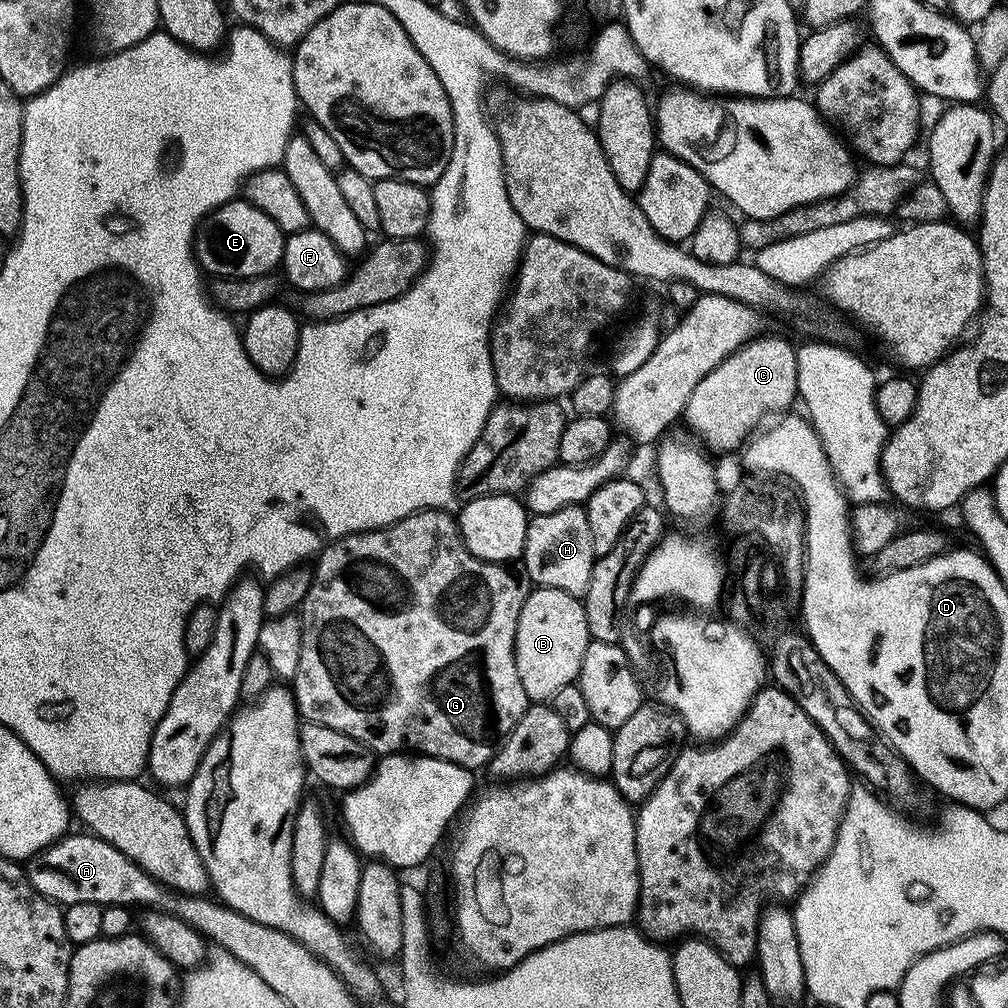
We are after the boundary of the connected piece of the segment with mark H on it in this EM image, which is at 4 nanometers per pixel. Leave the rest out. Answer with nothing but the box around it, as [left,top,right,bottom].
[522,507,593,598]

